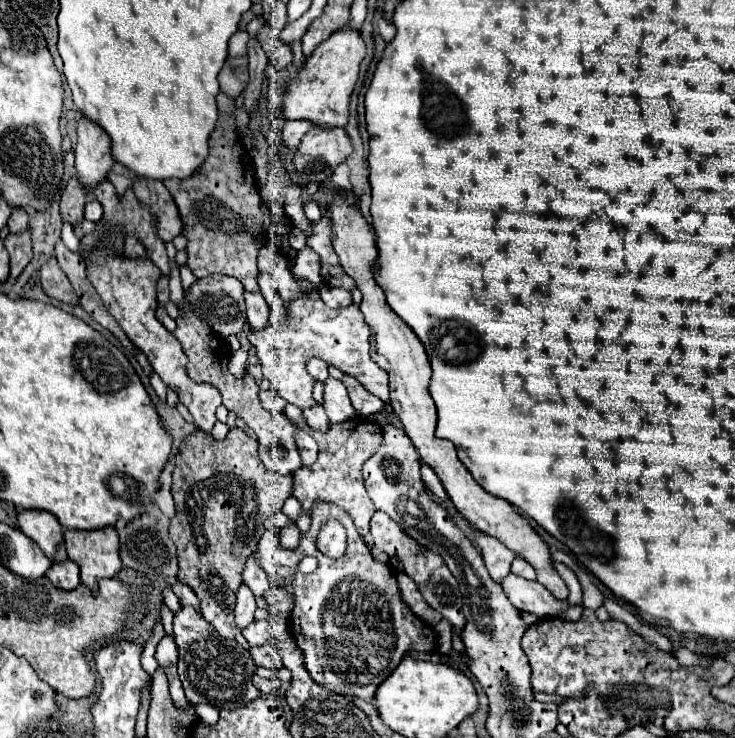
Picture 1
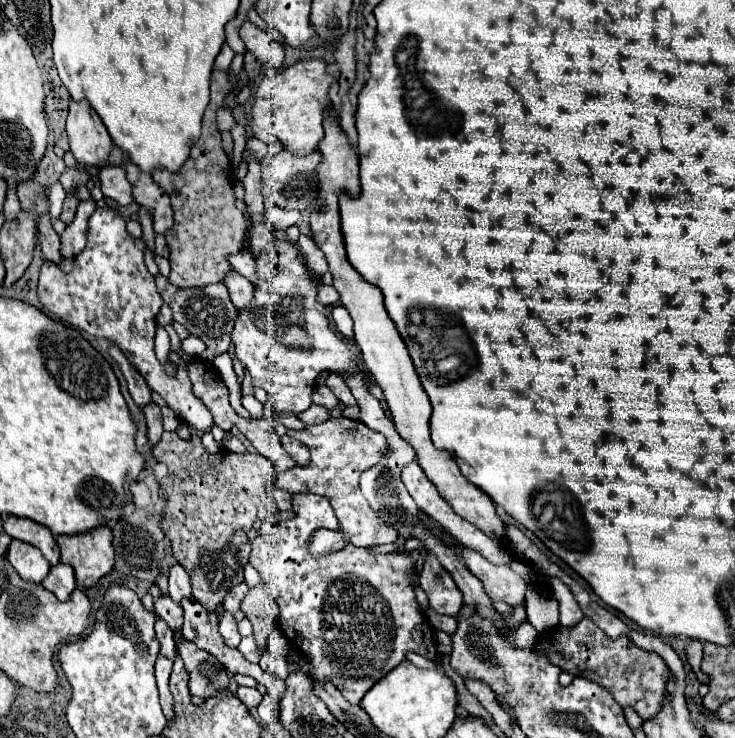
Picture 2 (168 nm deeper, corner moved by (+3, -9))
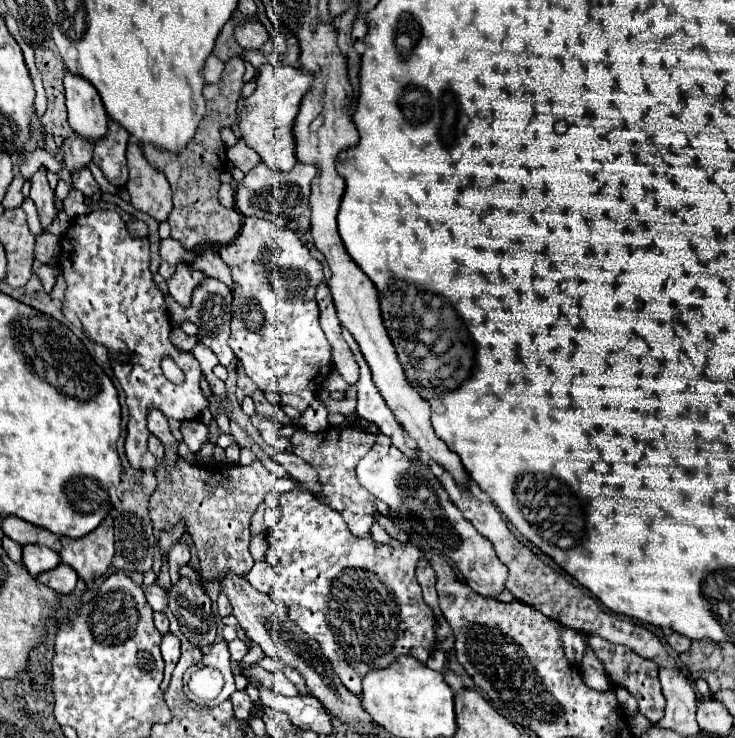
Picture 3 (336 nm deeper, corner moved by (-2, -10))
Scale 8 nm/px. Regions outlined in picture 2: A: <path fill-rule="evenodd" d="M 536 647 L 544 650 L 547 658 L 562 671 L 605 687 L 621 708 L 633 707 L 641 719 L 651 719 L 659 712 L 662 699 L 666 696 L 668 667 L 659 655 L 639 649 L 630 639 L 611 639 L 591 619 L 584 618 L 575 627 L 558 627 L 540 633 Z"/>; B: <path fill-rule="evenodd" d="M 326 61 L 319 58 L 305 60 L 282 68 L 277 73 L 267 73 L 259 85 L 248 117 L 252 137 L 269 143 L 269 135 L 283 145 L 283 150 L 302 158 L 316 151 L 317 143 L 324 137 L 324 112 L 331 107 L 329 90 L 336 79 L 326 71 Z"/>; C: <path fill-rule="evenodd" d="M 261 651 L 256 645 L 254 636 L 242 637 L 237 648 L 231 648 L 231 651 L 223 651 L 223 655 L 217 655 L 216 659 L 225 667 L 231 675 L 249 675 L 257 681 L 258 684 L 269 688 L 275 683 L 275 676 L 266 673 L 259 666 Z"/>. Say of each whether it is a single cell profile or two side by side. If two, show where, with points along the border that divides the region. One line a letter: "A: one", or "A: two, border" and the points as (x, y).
A: one
B: one
C: two, border (236, 649), (247, 661), (258, 664)

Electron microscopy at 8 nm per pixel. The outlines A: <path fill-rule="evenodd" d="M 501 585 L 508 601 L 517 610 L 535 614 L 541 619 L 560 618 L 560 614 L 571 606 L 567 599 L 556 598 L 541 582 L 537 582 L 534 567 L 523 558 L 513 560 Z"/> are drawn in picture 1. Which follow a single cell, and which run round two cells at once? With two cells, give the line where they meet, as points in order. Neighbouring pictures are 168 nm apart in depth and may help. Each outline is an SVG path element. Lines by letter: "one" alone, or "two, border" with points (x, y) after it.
A: two, border (509, 573), (523, 577), (536, 580)

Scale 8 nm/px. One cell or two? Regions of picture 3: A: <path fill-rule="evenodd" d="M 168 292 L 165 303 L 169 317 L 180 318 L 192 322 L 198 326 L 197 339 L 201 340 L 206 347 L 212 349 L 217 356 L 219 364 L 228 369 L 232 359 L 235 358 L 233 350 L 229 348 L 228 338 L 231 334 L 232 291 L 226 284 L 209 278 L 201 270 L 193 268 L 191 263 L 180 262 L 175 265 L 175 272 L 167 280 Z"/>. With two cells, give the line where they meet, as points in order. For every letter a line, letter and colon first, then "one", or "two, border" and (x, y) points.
A: two, border (208, 277), (192, 291), (190, 303), (187, 306), (178, 304), (169, 293)

